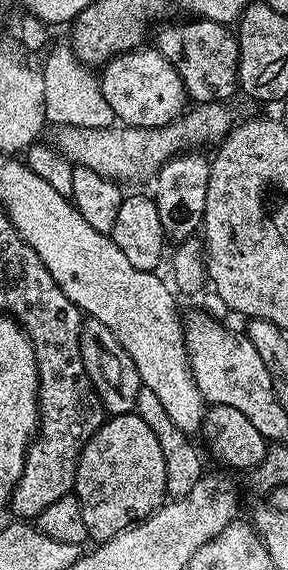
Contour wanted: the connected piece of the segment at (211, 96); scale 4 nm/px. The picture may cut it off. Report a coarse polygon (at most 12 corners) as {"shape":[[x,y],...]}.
{"shape":[[215,21],[158,33],[194,103],[238,89],[238,39]]}

